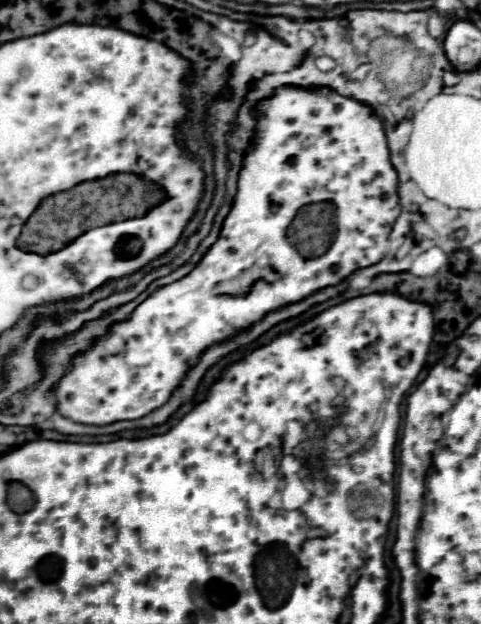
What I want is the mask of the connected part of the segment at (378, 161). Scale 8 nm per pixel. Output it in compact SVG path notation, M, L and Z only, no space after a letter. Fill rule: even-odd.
M283 87L281 93L259 103L257 109L261 113L259 131L249 155L245 157L245 165L239 173L239 191L233 209L223 223L217 243L205 253L205 257L187 277L157 289L133 311L129 321L115 325L115 335L125 339L125 347L119 355L107 357L107 347L95 345L91 351L73 359L71 373L65 375L57 385L57 411L61 415L75 423L99 427L111 425L115 421L141 419L171 399L183 377L197 365L201 353L205 353L209 347L251 329L271 311L299 303L325 287L339 285L353 271L371 267L385 257L387 239L401 209L397 197L397 173L389 161L381 121L373 115L373 111L359 101L333 93L331 89L307 91L297 87ZM317 201L335 203L337 237L323 257L301 259L301 255L295 253L297 249L287 241L285 231L303 205ZM255 263L277 271L279 279L273 283L255 281L247 297L215 293L217 283L239 275Z

